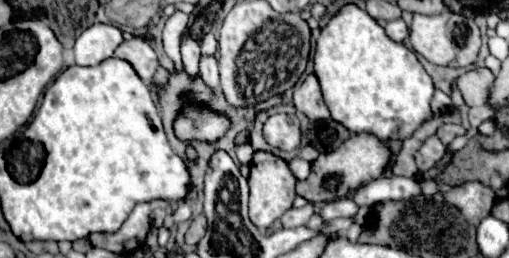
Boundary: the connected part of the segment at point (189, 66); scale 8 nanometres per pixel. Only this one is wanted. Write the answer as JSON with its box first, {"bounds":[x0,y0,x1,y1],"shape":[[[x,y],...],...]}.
{"bounds":[182,36,200,80],"shape":[[[184,36],[182,40],[182,62],[184,62],[184,72],[188,74],[190,80],[196,80],[200,76],[200,44],[192,40],[190,36]]]}

